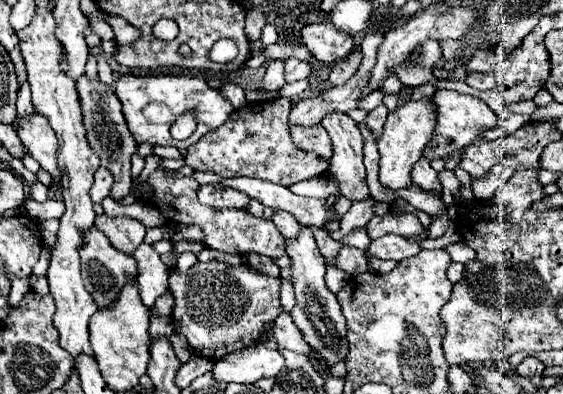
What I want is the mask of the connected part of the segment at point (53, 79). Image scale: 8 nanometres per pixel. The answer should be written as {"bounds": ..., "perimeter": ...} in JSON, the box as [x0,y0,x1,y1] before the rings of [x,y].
{"bounds":[19,26,99,356],"perimeter":[[[43,26],[43,30],[33,30],[19,32],[19,46],[21,54],[27,66],[29,74],[29,84],[33,92],[33,104],[41,114],[47,116],[51,128],[57,134],[59,140],[59,168],[63,172],[61,178],[61,188],[63,188],[63,200],[67,206],[67,212],[61,216],[61,226],[57,232],[57,242],[51,250],[51,264],[47,270],[49,278],[49,288],[55,300],[55,316],[53,324],[59,330],[59,344],[71,356],[77,354],[93,354],[91,344],[89,344],[89,318],[97,312],[97,304],[89,296],[89,292],[83,286],[81,278],[81,260],[79,260],[79,248],[83,244],[83,236],[89,232],[95,220],[93,212],[93,202],[89,196],[89,190],[93,186],[93,172],[99,168],[99,156],[93,154],[93,150],[87,144],[85,138],[85,128],[81,122],[81,106],[79,106],[79,96],[75,92],[75,82],[61,72],[59,66],[59,56],[61,56],[61,44],[53,34],[51,26]]]}

